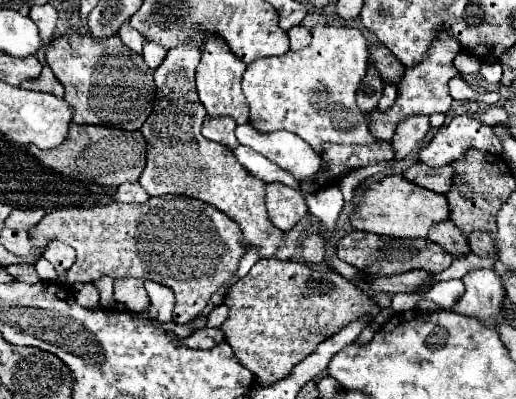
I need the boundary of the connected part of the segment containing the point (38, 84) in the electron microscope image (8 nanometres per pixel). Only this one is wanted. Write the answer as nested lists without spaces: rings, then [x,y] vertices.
[[[44,66],[38,78],[24,80],[20,86],[22,86],[22,88],[28,88],[28,90],[50,92],[50,94],[54,94],[54,96],[64,96],[64,88],[62,88],[62,84],[58,82],[58,78],[54,76],[54,72],[50,70],[50,66]]]

